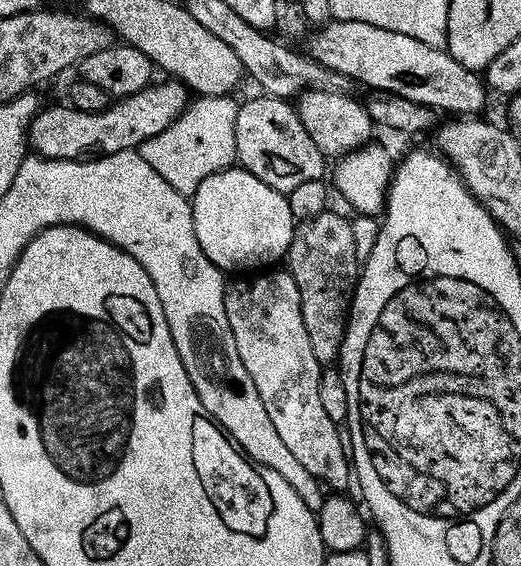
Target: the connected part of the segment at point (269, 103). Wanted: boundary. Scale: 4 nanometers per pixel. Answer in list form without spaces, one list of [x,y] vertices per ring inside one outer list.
[[[258,94],[244,102],[235,118],[235,154],[240,167],[267,182],[276,192],[286,194],[302,182],[320,180],[326,175],[327,158],[315,146],[303,122],[299,122],[297,109],[290,101]]]

